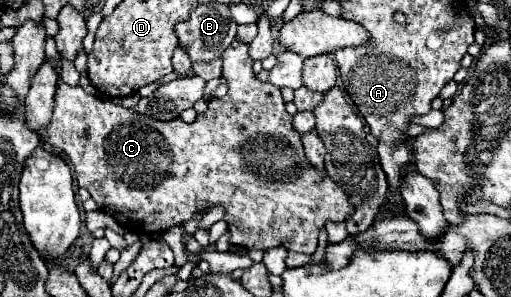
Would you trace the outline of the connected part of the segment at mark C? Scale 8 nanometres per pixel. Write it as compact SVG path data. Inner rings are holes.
M234 40L234 44L224 52L224 66L222 68L224 68L222 76L228 82L228 94L224 98L212 98L208 102L208 110L204 114L198 114L192 124L186 124L180 118L170 120L170 122L152 120L150 116L144 116L144 114L138 114L134 110L122 108L118 104L112 104L110 100L100 100L100 98L84 92L80 86L68 86L64 80L60 80L58 88L56 88L52 120L50 120L48 128L44 128L44 132L38 132L40 140L50 144L50 146L60 146L68 154L70 162L74 164L74 170L76 170L78 186L86 188L90 192L90 196L96 200L96 204L100 206L100 210L110 214L116 222L120 222L130 232L162 234L172 226L178 226L178 224L184 224L184 222L192 220L196 216L196 212L200 212L204 208L222 206L224 212L226 212L222 220L228 224L226 232L230 234L228 244L234 244L234 246L244 248L244 250L256 248L256 250L262 250L262 252L266 252L270 248L286 248L286 250L294 250L294 252L302 252L302 254L312 256L316 252L316 246L318 246L318 230L328 220L334 220L334 222L342 220L344 222L352 214L352 204L344 196L344 190L326 172L316 172L316 168L312 168L312 162L304 154L300 134L292 126L292 116L284 108L284 100L280 96L280 90L276 86L272 86L272 84L260 82L256 78L256 74L252 72L252 58L248 56L248 44L242 44L240 40Z

